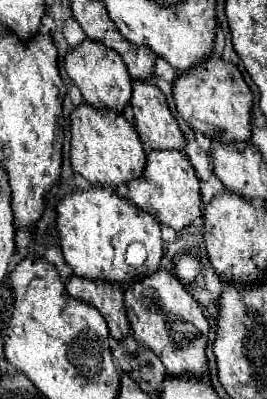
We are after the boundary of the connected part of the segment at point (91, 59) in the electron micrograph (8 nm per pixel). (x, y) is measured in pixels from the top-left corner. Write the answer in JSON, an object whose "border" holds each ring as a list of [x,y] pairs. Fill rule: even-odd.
{"border":[[[85,40],[65,56],[65,70],[69,78],[75,82],[75,86],[81,90],[85,102],[97,110],[111,110],[111,112],[123,112],[129,106],[131,100],[131,74],[127,72],[127,66],[123,64],[121,56],[107,48],[101,42]]]}

